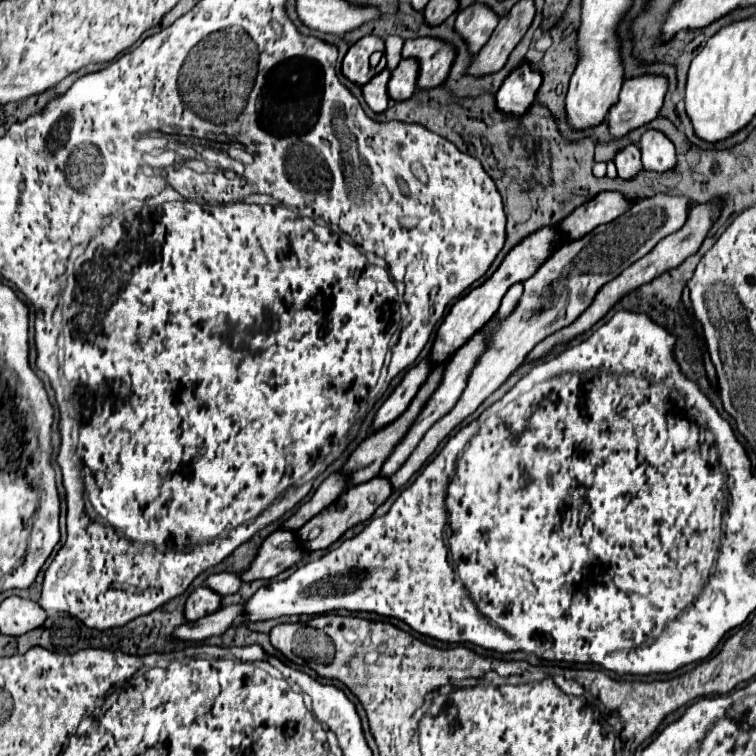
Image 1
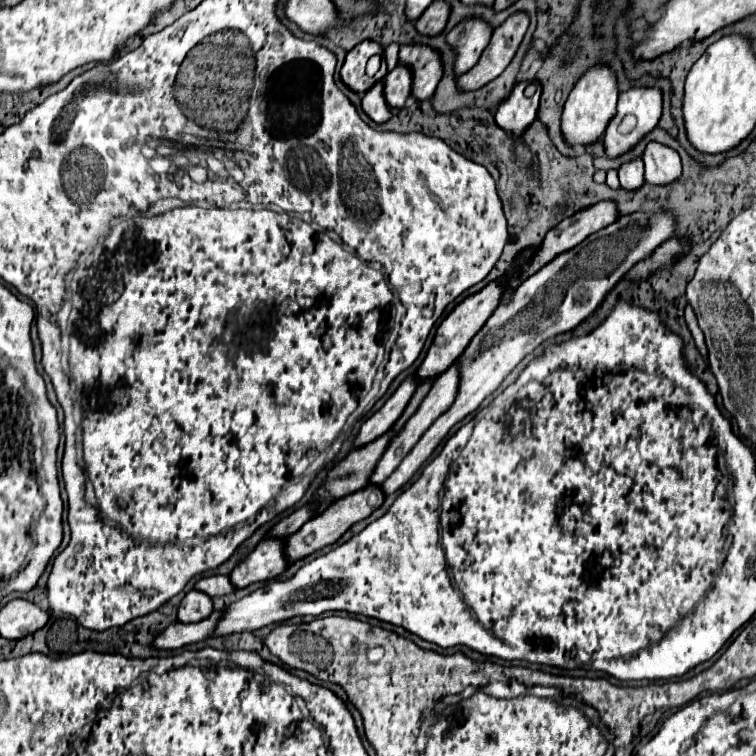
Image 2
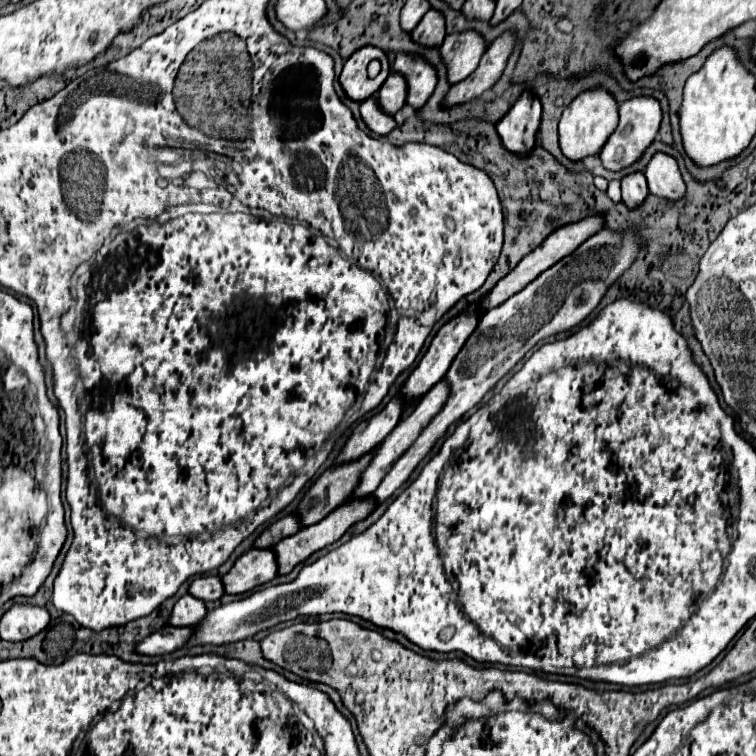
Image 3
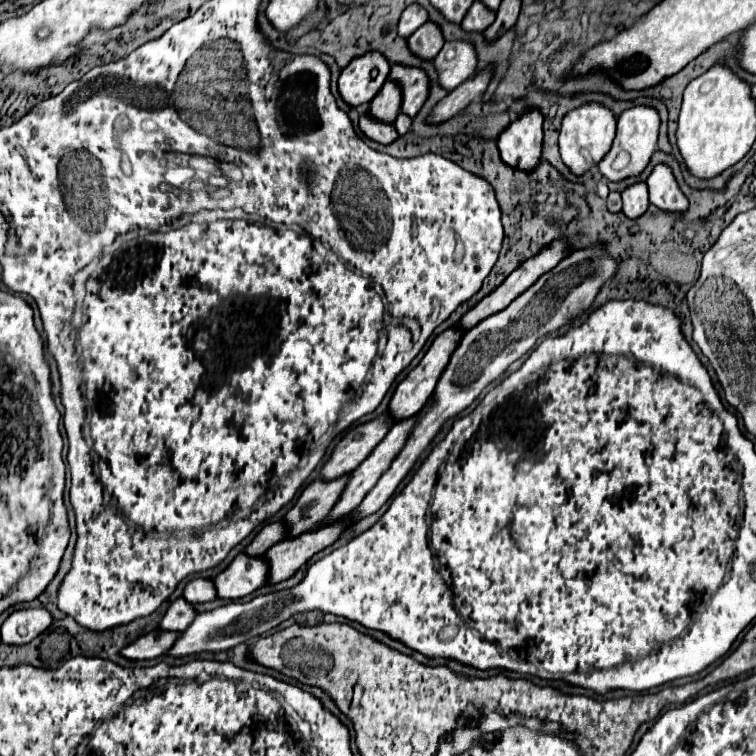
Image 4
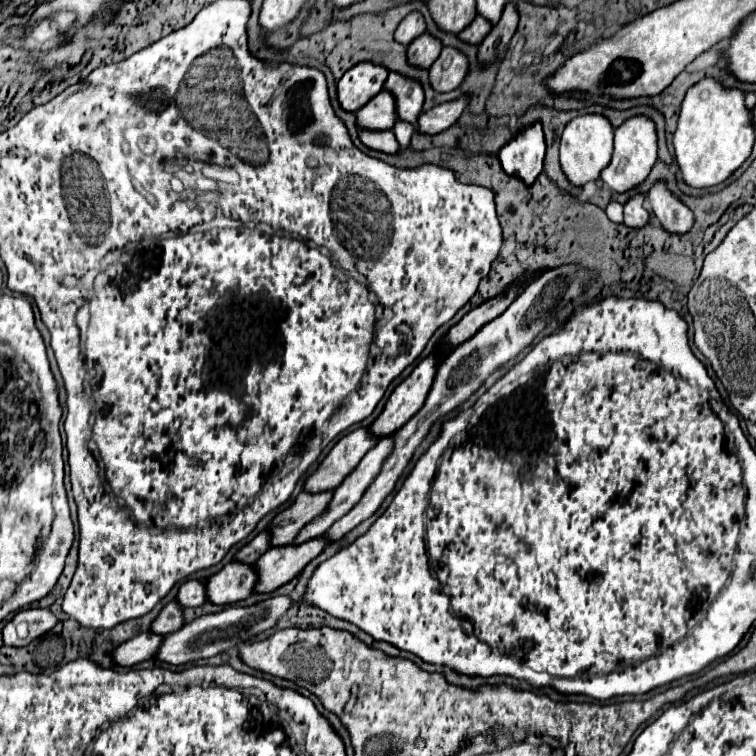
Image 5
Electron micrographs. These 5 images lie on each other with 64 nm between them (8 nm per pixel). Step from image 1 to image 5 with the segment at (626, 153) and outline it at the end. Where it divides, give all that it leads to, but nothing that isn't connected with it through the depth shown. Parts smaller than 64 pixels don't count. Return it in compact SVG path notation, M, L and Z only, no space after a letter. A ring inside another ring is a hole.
M636 192L628 198L628 202L624 204L624 224L628 224L630 228L640 228L648 222L648 210L644 206L646 196L642 192Z

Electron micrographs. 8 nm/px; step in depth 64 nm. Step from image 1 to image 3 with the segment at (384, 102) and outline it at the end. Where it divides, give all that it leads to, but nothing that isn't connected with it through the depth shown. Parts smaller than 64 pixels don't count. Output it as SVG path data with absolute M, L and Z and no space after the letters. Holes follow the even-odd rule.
M372 94L370 98L366 98L366 100L360 104L360 114L362 114L366 126L368 126L372 132L380 134L380 136L386 136L386 134L396 126L394 118L380 108L376 94Z

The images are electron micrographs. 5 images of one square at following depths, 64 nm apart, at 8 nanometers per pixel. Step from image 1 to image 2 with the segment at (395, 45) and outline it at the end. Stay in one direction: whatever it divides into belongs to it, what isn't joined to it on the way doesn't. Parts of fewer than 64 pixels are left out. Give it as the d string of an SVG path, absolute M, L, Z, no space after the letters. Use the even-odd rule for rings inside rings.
M388 44L388 48L384 48L384 58L386 58L386 64L388 64L388 70L392 70L396 64L398 64L398 50L400 50L400 44Z

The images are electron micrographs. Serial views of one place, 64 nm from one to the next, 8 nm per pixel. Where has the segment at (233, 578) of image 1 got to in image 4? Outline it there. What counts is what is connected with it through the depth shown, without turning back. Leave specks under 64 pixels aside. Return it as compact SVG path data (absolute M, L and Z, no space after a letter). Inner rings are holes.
M194 578L186 584L184 588L184 598L192 604L198 604L198 602L210 602L210 600L216 600L216 586L212 580L208 578Z

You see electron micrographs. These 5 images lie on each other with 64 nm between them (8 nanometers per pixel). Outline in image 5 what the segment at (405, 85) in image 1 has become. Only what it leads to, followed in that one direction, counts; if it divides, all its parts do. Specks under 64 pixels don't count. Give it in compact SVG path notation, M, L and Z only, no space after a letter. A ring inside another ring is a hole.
M382 90L378 96L374 96L366 106L362 106L358 112L358 126L360 128L392 128L396 122L396 100L392 92Z

